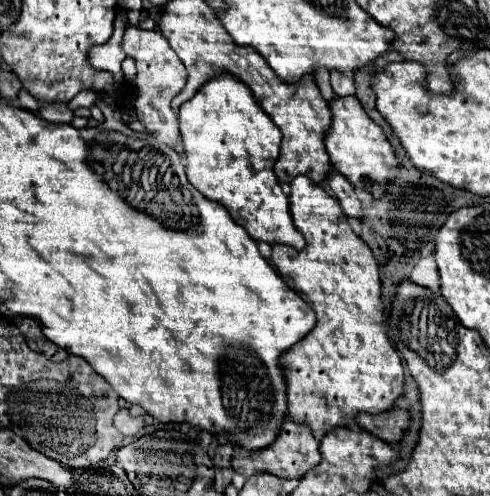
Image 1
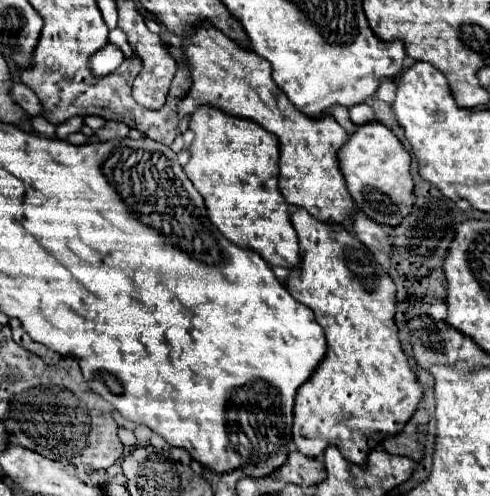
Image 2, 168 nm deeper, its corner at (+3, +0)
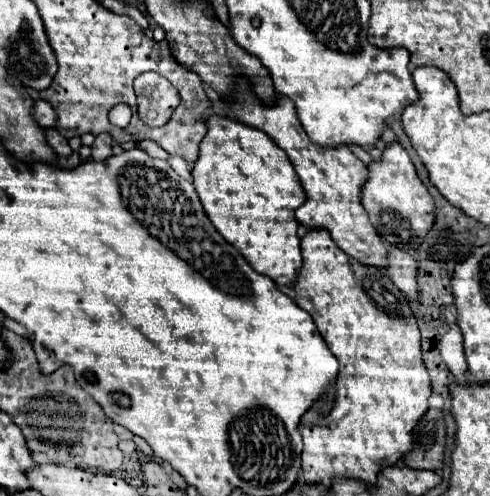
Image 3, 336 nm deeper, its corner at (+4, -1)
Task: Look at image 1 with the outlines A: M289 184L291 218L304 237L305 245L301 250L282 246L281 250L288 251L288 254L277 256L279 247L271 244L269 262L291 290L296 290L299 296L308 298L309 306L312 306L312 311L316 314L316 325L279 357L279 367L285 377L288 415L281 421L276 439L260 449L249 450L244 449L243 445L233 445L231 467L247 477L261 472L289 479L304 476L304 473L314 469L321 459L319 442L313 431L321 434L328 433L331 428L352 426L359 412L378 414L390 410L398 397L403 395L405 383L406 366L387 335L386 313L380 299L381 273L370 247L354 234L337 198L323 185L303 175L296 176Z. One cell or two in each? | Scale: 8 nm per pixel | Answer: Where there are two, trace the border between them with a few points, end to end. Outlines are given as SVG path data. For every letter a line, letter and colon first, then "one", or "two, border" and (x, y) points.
A: two, border (288, 415), (295, 421), (305, 423), (313, 430)

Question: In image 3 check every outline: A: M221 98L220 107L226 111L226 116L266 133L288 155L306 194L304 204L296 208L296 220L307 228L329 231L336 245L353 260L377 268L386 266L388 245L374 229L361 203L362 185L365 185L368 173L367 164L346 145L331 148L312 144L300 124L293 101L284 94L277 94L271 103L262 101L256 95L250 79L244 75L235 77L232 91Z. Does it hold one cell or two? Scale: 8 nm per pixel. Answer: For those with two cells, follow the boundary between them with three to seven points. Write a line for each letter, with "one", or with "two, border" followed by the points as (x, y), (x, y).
A: one

